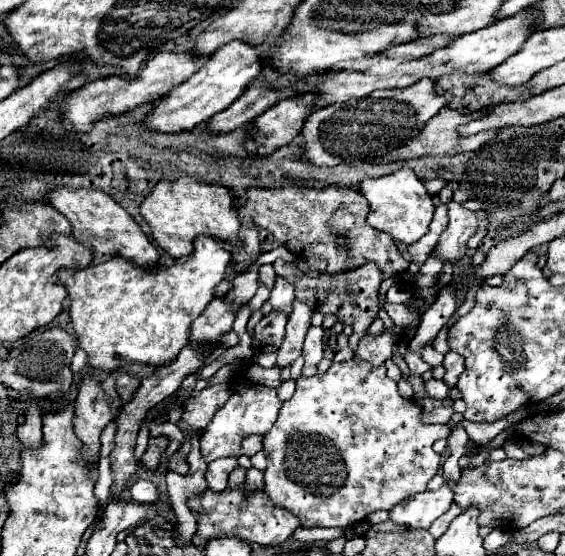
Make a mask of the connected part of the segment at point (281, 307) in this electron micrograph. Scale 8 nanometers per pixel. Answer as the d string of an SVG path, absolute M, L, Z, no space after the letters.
M276 278L274 290L270 292L270 300L272 310L274 312L282 312L286 316L292 314L292 302L294 302L294 290L292 286L288 286L288 282L284 282L284 278Z

